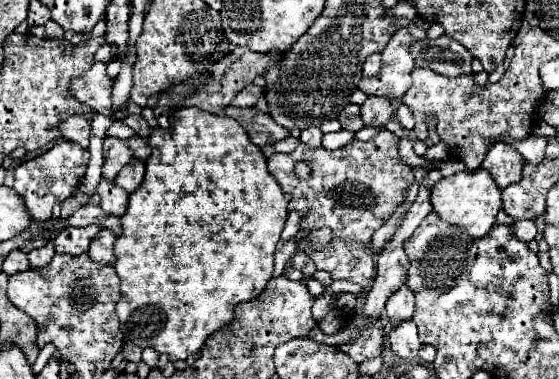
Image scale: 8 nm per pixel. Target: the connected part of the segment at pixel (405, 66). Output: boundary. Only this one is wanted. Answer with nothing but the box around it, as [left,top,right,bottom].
[359,27,417,99]

